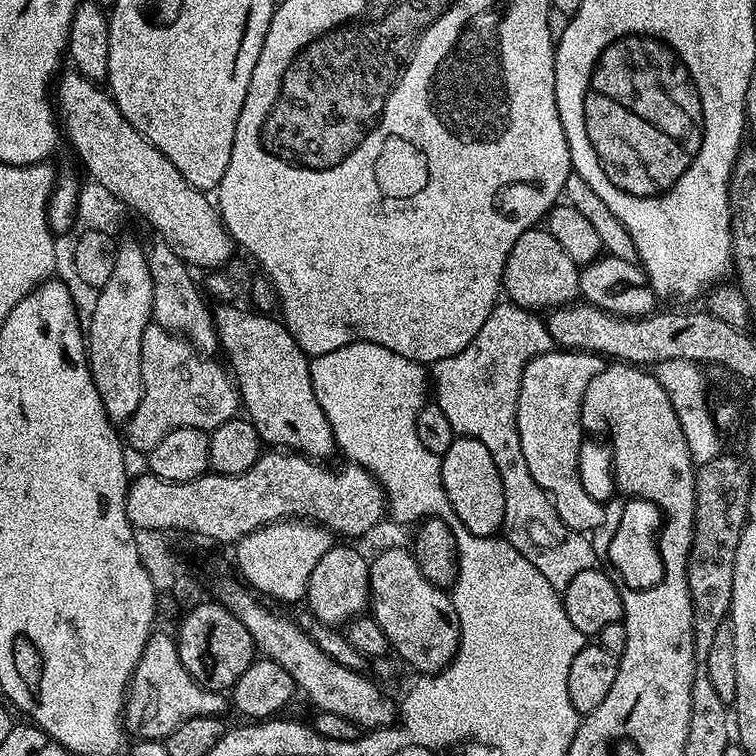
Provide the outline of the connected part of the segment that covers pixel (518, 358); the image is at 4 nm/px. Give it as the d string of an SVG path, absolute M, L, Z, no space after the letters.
M511 302L497 303L495 308L490 310L490 318L486 318L486 322L482 322L482 330L478 330L478 334L474 334L472 341L463 348L458 354L454 354L450 358L442 358L438 363L431 365L430 368L430 384L434 389L436 387L436 396L434 396L435 404L440 407L442 414L446 414L446 419L450 422L450 426L455 430L457 436L469 436L478 442L482 442L482 446L486 446L486 450L490 450L490 458L494 458L494 466L498 466L498 474L502 478L502 494L506 494L506 514L504 515L504 526L502 529L503 539L508 540L514 546L514 550L518 550L518 554L522 554L522 558L526 558L534 566L538 566L539 572L542 573L542 578L546 578L546 582L550 582L550 586L554 586L558 590L563 590L570 582L570 578L575 578L577 574L583 570L597 567L596 552L590 544L591 540L587 535L577 532L576 529L568 528L560 521L560 516L556 513L556 507L552 505L552 499L548 493L544 492L538 486L538 482L534 482L531 477L530 470L526 466L525 455L522 454L522 447L519 441L519 430L516 425L516 411L519 404L520 379L523 376L524 367L531 362L532 359L538 358L539 355L544 355L547 352L553 351L554 341L552 335L548 333L548 325L543 319L540 320L535 311L519 308Z

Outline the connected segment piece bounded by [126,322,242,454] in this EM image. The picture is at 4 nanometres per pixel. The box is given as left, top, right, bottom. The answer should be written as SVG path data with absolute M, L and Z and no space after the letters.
M158 323L149 324L146 334L142 334L144 393L142 402L138 402L138 410L134 410L127 422L127 443L132 443L141 454L147 454L154 450L154 446L158 446L158 442L162 442L162 438L166 438L166 434L170 434L170 430L211 430L233 419L242 401L233 377L221 364L215 364L212 358L197 352L185 337L166 331Z

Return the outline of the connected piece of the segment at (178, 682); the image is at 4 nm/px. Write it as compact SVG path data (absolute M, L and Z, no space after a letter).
M154 634L146 642L142 658L128 684L128 695L124 698L124 727L136 735L137 741L163 741L182 722L202 718L203 716L220 716L229 711L230 704L225 693L211 692L204 688L182 666L178 658L176 641L171 635Z

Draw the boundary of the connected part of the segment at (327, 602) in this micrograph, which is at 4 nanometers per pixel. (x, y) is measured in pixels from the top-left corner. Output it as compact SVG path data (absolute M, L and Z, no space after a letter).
M337 543L326 554L322 554L314 574L308 579L307 611L329 626L344 626L355 620L369 607L372 591L368 577L369 561L356 548L347 548L347 543Z

